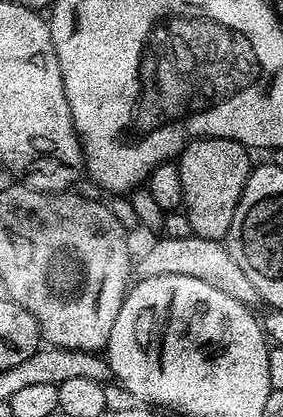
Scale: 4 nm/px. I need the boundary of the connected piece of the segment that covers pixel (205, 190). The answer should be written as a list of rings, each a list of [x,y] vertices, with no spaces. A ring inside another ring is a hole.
[[[199,137],[190,140],[181,150],[179,164],[183,179],[183,212],[190,220],[194,234],[224,242],[249,178],[251,157],[246,146],[231,137]]]

